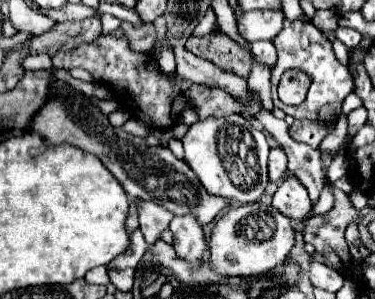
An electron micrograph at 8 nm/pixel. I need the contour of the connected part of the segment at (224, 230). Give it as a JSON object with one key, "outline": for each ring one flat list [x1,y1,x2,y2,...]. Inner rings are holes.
{"outline":[[240,205,216,221,208,247,210,263,222,275,260,275,286,261,294,247,294,227,292,221,286,215,280,215,272,205],[228,257,234,257,234,261]]}

